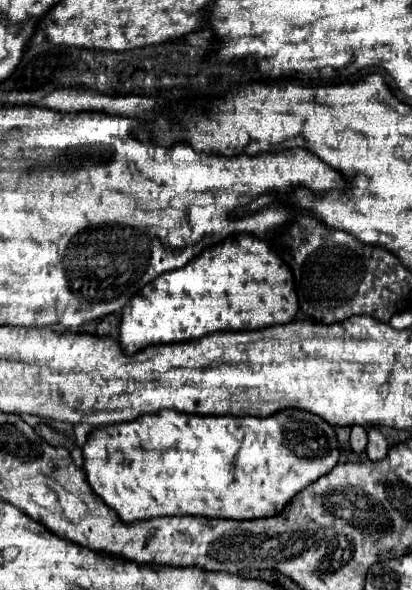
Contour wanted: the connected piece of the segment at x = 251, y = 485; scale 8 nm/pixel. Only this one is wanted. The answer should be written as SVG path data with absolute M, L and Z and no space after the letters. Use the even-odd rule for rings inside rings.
M163 409L150 415L144 415L142 419L134 419L130 423L120 425L106 425L100 429L94 429L90 433L90 441L82 447L84 451L84 473L86 481L90 483L92 491L112 509L118 511L118 517L124 523L132 523L138 519L152 519L152 517L172 517L172 515L200 515L200 517L228 517L228 519L260 519L260 517L272 517L292 501L296 493L300 493L304 487L314 483L318 477L326 475L334 469L338 463L338 441L334 427L328 425L322 417L308 413L308 411L280 411L272 417L208 417L208 415L190 415L180 413L173 409Z

